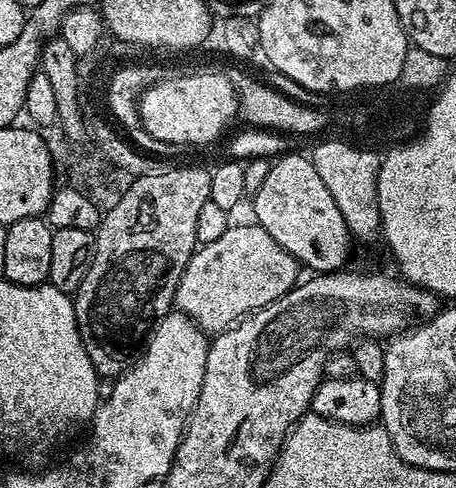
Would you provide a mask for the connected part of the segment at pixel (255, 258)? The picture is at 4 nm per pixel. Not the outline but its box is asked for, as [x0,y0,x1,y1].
[175,223,301,335]

